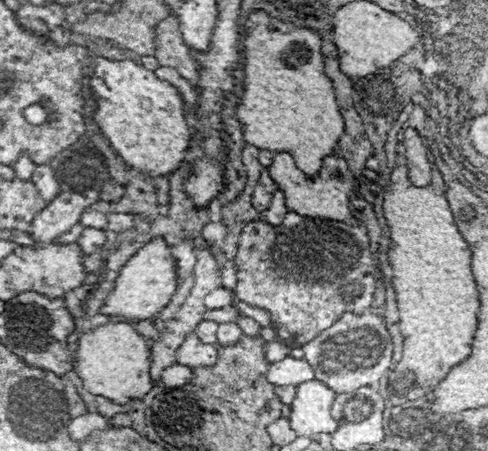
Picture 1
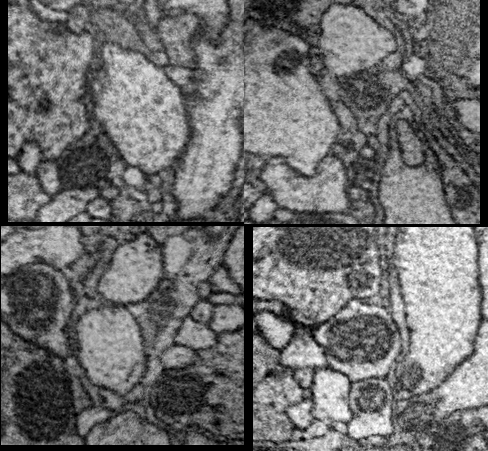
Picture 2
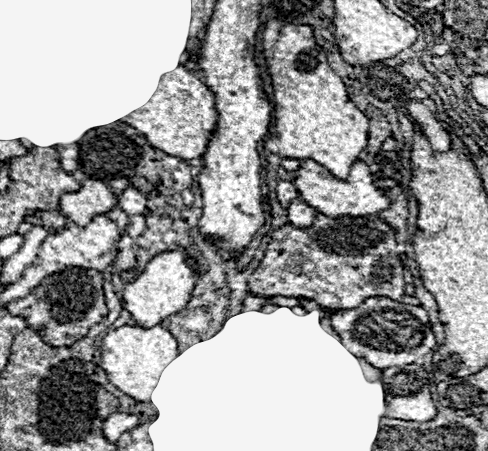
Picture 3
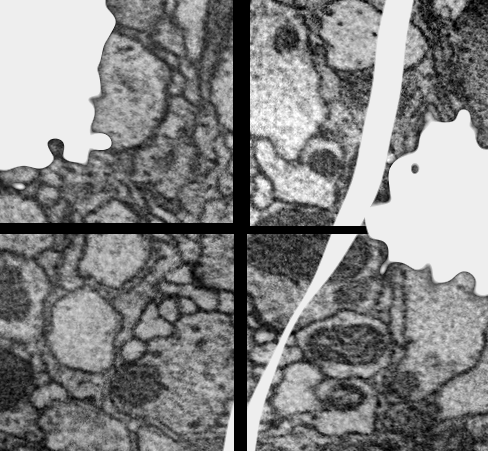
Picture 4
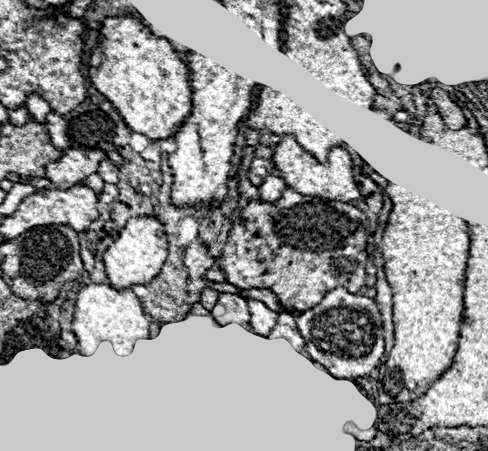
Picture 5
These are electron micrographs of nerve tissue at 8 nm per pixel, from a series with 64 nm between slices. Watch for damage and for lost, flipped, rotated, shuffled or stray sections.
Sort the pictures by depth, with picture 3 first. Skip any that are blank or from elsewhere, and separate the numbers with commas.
3, 5, 2, 1, 4

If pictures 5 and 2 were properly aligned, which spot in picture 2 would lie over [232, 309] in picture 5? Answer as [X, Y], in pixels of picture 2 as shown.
[234, 317]

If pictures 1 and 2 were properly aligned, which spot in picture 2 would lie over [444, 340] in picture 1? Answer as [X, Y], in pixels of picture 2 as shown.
[447, 337]

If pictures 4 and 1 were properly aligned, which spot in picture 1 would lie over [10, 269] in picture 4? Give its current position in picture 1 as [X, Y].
[33, 312]

